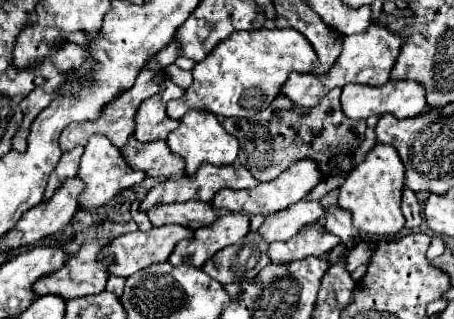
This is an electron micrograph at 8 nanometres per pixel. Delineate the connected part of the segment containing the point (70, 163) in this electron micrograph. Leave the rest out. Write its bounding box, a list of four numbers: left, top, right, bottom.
[43,146,83,200]

